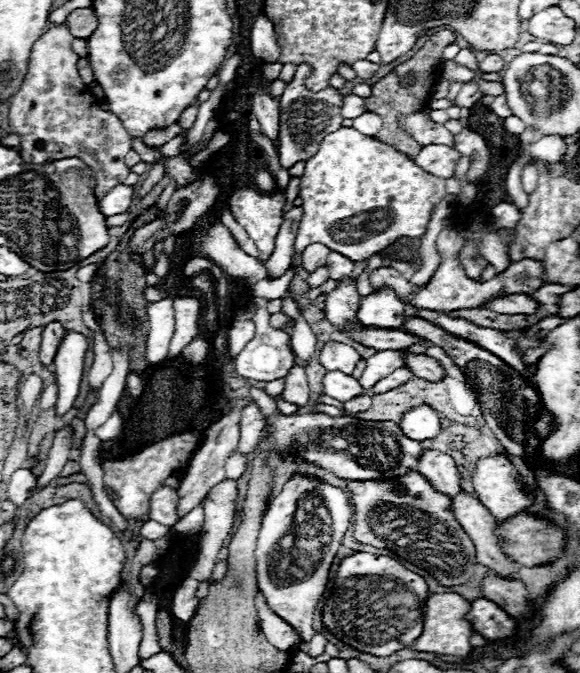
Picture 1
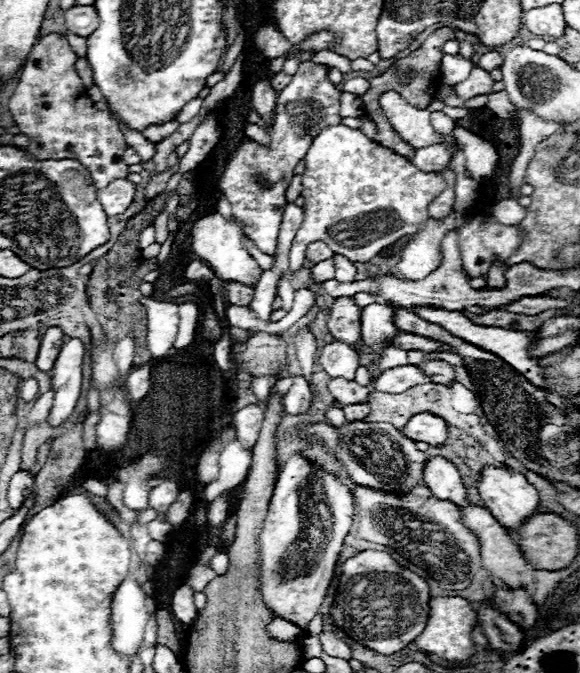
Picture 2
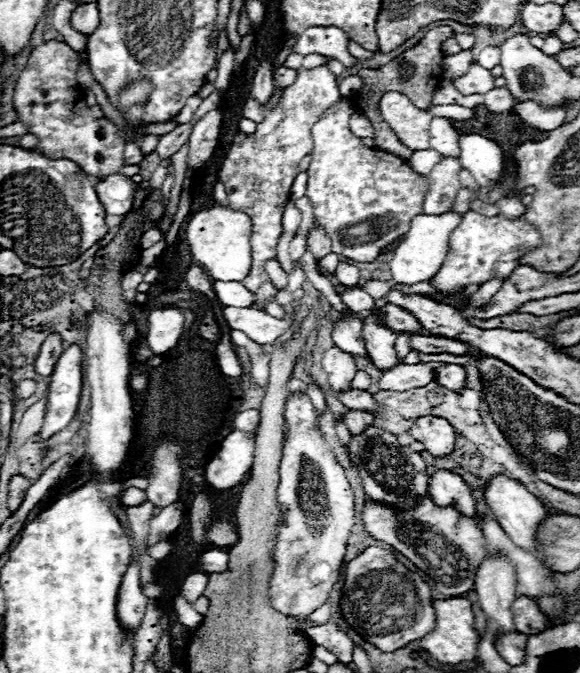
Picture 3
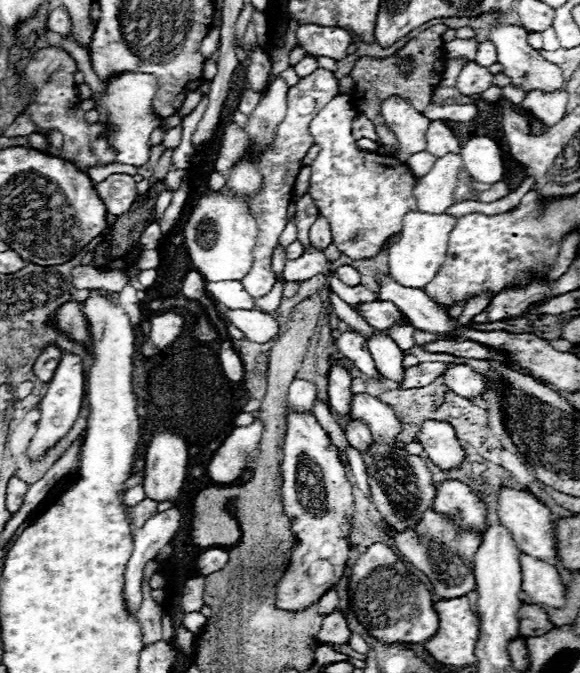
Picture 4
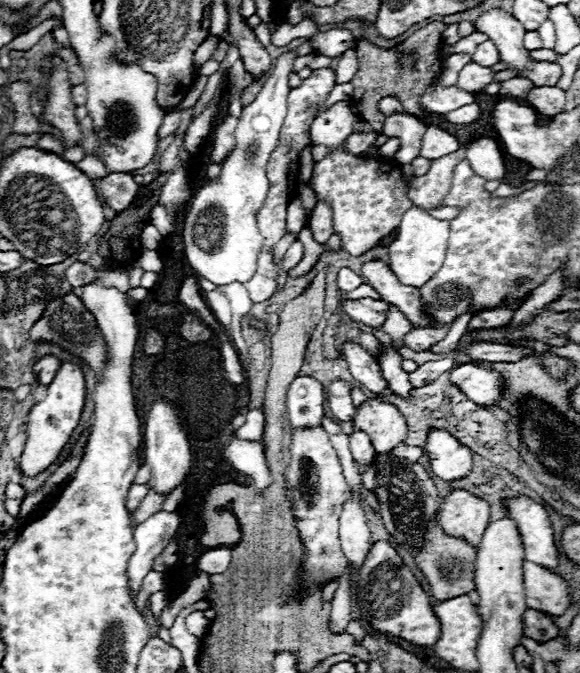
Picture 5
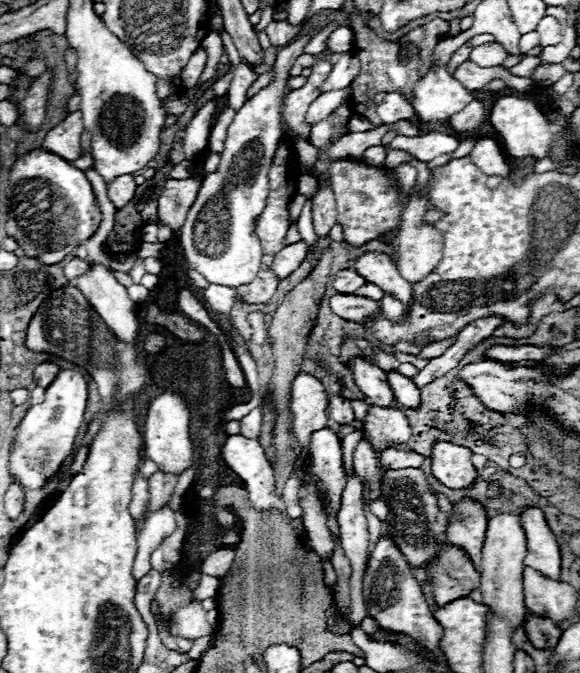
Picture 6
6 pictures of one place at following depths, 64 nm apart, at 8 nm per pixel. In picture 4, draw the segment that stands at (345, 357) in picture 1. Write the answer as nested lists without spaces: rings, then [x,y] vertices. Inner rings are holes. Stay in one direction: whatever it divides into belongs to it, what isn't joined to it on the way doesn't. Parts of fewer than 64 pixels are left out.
[[[334,366],[330,370],[328,378],[328,406],[330,410],[338,412],[340,416],[350,416],[350,402],[352,402],[352,392],[350,392],[350,372],[346,368]]]

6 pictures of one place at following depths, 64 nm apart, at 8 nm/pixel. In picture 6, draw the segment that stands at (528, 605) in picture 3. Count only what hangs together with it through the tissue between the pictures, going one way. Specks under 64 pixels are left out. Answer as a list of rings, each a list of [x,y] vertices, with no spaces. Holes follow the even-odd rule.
[[[532,616],[526,622],[526,634],[528,634],[530,644],[536,650],[548,650],[548,648],[554,648],[558,644],[562,630],[556,624],[552,624],[552,620]]]

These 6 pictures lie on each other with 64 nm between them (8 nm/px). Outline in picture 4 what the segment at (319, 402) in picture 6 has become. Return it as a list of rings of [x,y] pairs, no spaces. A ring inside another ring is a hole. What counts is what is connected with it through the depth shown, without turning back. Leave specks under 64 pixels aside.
[[[300,378],[292,380],[288,392],[288,404],[292,412],[312,412],[316,398],[318,398],[318,388],[312,382]]]

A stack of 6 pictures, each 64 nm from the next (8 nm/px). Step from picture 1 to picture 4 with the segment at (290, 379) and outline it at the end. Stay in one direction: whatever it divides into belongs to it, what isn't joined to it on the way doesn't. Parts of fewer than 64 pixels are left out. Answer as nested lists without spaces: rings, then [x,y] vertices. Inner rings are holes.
[[[288,414],[288,430],[284,442],[284,462],[282,462],[282,498],[284,510],[290,516],[292,534],[298,538],[298,548],[292,552],[290,566],[278,584],[278,606],[284,610],[302,610],[316,602],[328,588],[338,584],[344,576],[348,564],[348,546],[346,546],[346,516],[354,512],[354,490],[346,478],[346,468],[340,462],[334,446],[318,420],[314,416]]]

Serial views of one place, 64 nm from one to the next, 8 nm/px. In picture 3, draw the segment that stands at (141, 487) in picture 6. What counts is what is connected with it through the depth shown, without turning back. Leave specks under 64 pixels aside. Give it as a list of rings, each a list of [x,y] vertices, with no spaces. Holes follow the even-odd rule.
[[[128,488],[124,494],[122,494],[122,504],[124,506],[136,506],[136,504],[142,504],[146,500],[146,494],[144,490],[140,488]]]

